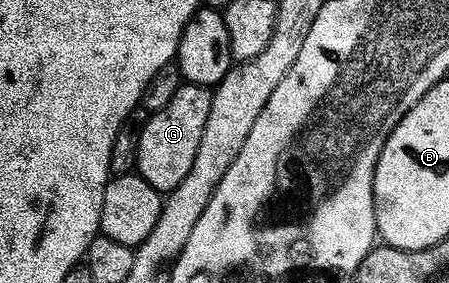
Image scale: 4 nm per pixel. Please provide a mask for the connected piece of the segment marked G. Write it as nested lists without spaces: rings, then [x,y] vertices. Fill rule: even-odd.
[[[182,83],[178,91],[174,91],[170,103],[151,113],[142,127],[134,169],[139,177],[146,179],[146,183],[150,183],[150,187],[157,189],[161,195],[167,195],[178,187],[178,183],[182,183],[182,179],[194,165],[202,131],[209,118],[212,95],[213,90],[209,86]]]

